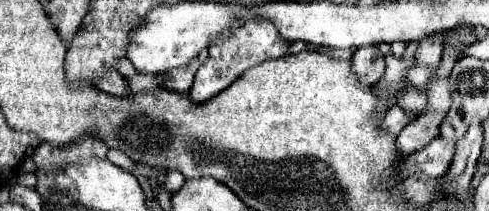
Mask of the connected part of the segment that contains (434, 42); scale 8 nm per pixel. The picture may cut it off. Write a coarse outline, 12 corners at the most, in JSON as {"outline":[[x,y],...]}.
{"outline":[[443,37],[419,41],[417,63],[437,67],[443,55]]}

